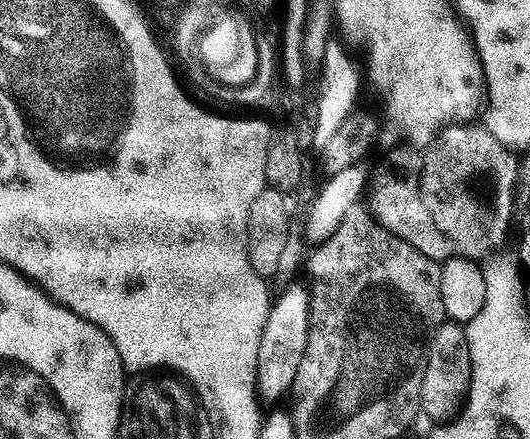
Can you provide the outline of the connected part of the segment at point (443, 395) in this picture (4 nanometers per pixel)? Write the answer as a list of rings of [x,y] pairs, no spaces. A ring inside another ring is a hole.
[[[444,322],[431,333],[423,361],[423,377],[419,395],[422,415],[424,417],[427,415],[429,419],[435,420],[431,422],[450,421],[464,407],[470,386],[471,359],[464,325]]]

